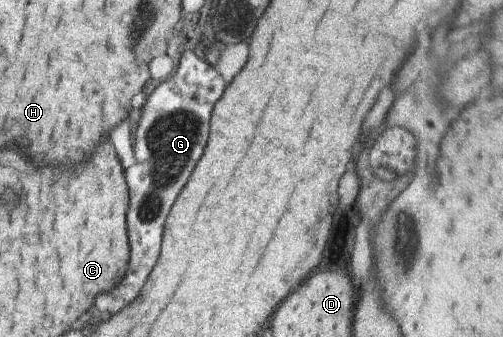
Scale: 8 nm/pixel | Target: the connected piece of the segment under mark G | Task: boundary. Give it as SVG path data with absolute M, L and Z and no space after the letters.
M181 49L180 54L176 73L149 95L134 131L134 165L123 173L129 197L125 213L129 260L122 283L102 297L96 297L94 304L98 316L106 316L106 311L110 315L118 313L142 289L160 251L160 235L168 209L202 155L208 139L210 111L224 89L218 72L204 59L188 49L186 53Z

